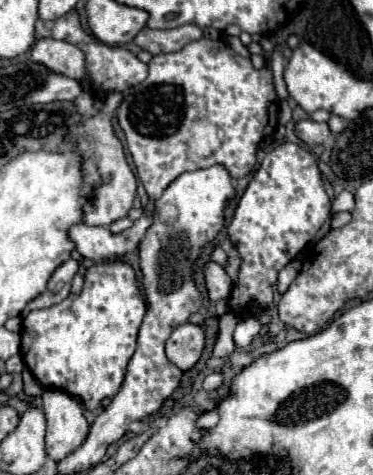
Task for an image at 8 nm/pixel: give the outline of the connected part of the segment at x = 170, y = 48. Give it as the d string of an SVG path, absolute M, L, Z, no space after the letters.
M186 24L174 30L152 30L152 28L142 28L134 42L152 52L152 54L164 54L164 52L174 52L186 46L188 42L194 42L202 38L202 30L194 24Z

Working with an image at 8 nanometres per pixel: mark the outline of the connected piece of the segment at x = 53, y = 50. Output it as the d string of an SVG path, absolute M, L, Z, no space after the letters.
M42 38L32 48L32 60L42 62L50 70L64 74L68 78L74 78L78 82L84 80L84 90L92 92L92 86L88 84L90 78L86 72L86 56L78 46L66 40Z

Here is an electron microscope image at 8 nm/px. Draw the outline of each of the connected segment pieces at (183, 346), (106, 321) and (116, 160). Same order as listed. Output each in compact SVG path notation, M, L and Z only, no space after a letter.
M192 322L180 324L174 328L174 332L166 342L166 356L182 372L186 372L198 362L204 350L204 342L206 342L206 332L202 326L196 326Z
M126 262L92 264L84 276L84 290L70 294L56 306L32 310L22 322L22 360L34 378L52 390L64 390L74 396L86 410L98 410L104 398L112 398L122 384L126 362L136 350L136 336L146 312L146 300L140 292L134 268Z
M108 92L104 108L96 116L88 118L86 122L82 122L74 130L70 130L70 138L74 140L76 150L84 158L82 194L86 194L84 222L88 226L110 226L114 220L124 218L136 198L136 176L134 176L132 168L128 166L122 144L116 138L114 128L110 124L110 112L114 112L118 108L120 100L122 100L120 92Z

